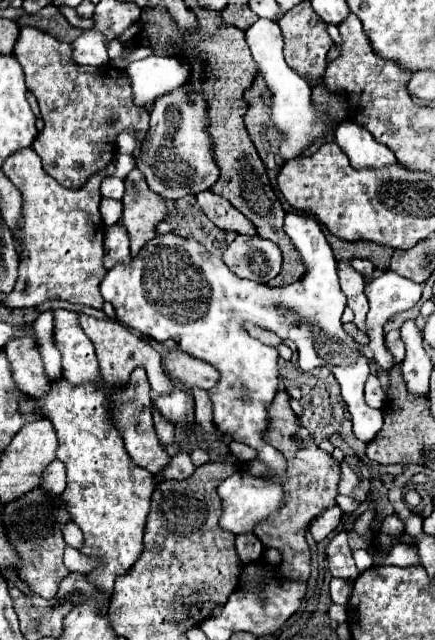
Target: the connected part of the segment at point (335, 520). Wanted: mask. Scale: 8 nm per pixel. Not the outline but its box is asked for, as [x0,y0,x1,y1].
[311,505,343,541]

